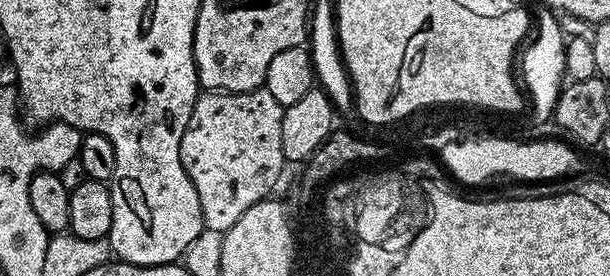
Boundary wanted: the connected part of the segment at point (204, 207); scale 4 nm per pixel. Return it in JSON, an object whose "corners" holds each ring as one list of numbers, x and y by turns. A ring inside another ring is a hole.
{"corners":[[265,87,257,88,254,92,207,92,203,91,199,95,198,100,194,104,192,110,192,118,188,118,188,126,184,130,184,138,180,142,180,162,184,166,184,170,188,174,188,178,192,178,192,186,196,186,196,194,200,198,200,210,202,211,202,222,205,227,214,231,225,234,232,226,236,226,236,222,240,222,240,218,244,218,244,213,252,210,252,206,256,206,256,202,267,199,271,195,270,192,278,184,278,179,282,176,282,167,287,167,287,160,284,158,284,150,280,150,280,122,282,121,282,105,276,102,276,98,272,98,272,94,268,94]]}

